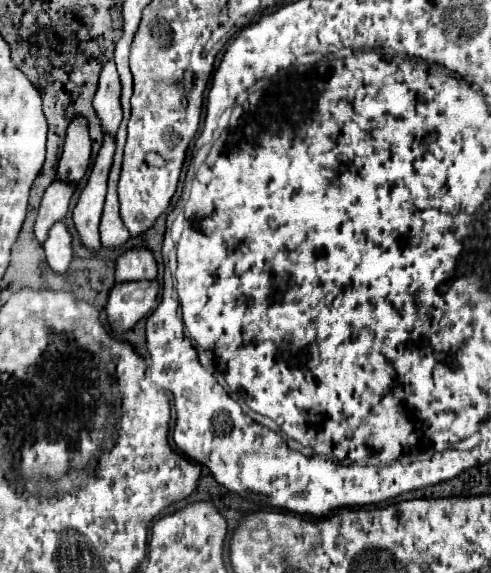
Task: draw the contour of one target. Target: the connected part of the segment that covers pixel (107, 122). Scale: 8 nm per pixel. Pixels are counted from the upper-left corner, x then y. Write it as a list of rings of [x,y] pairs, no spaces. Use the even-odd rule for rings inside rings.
[[[114,60],[106,62],[100,72],[100,84],[92,106],[100,120],[102,132],[108,136],[116,136],[116,130],[122,122],[122,108],[120,108],[120,80]]]

